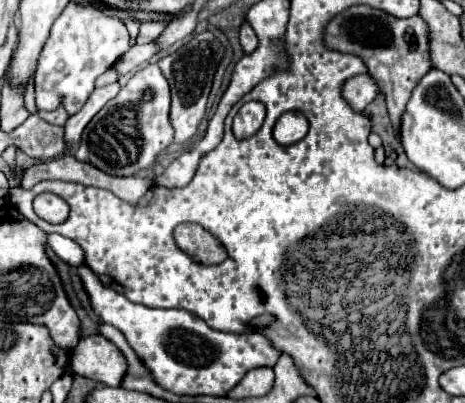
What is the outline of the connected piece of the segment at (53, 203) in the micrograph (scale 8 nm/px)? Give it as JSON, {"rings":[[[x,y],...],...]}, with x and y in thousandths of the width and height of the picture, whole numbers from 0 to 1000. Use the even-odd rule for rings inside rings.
{"rings":[[[97,476],[97,481],[84,481],[71,501],[75,511],[75,526],[80,536],[88,536],[92,546],[110,551],[110,556],[127,556],[127,551],[140,551],[144,546],[144,531],[148,531],[148,511],[144,501],[135,501],[135,491],[110,481],[110,476]]]}

